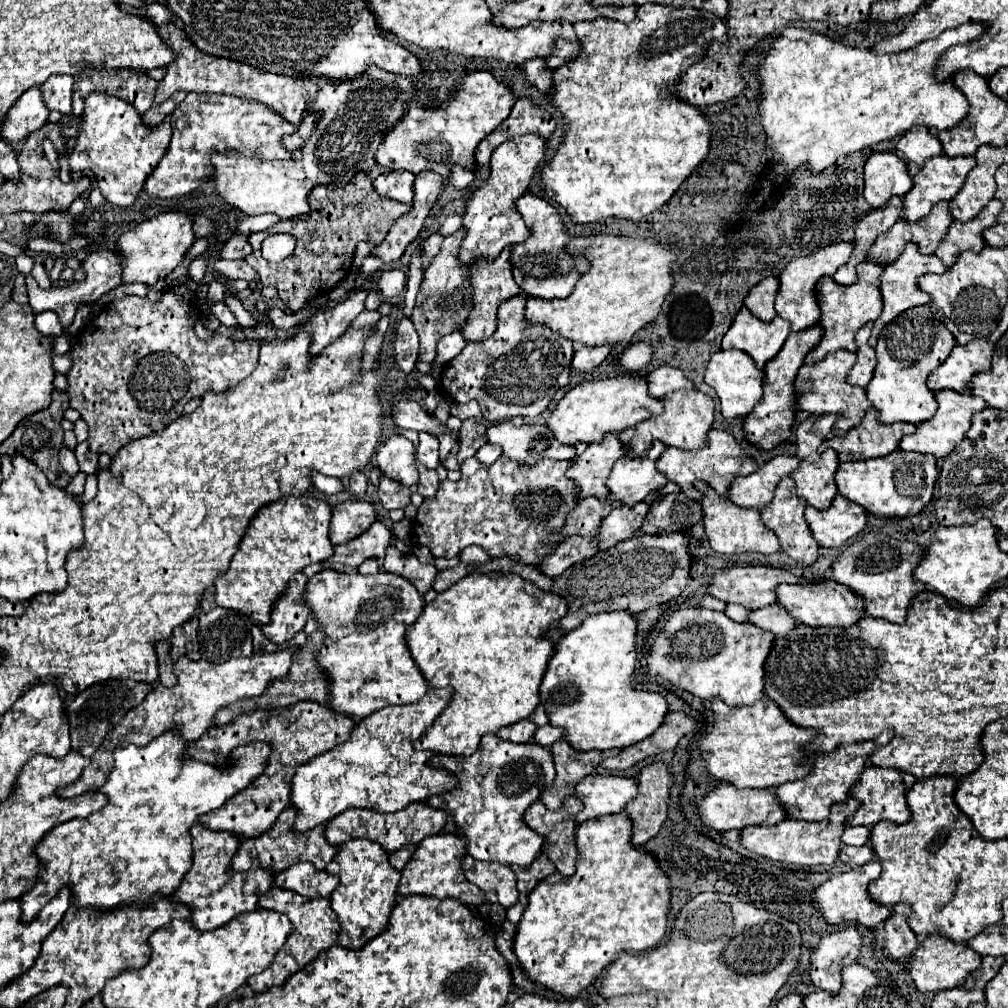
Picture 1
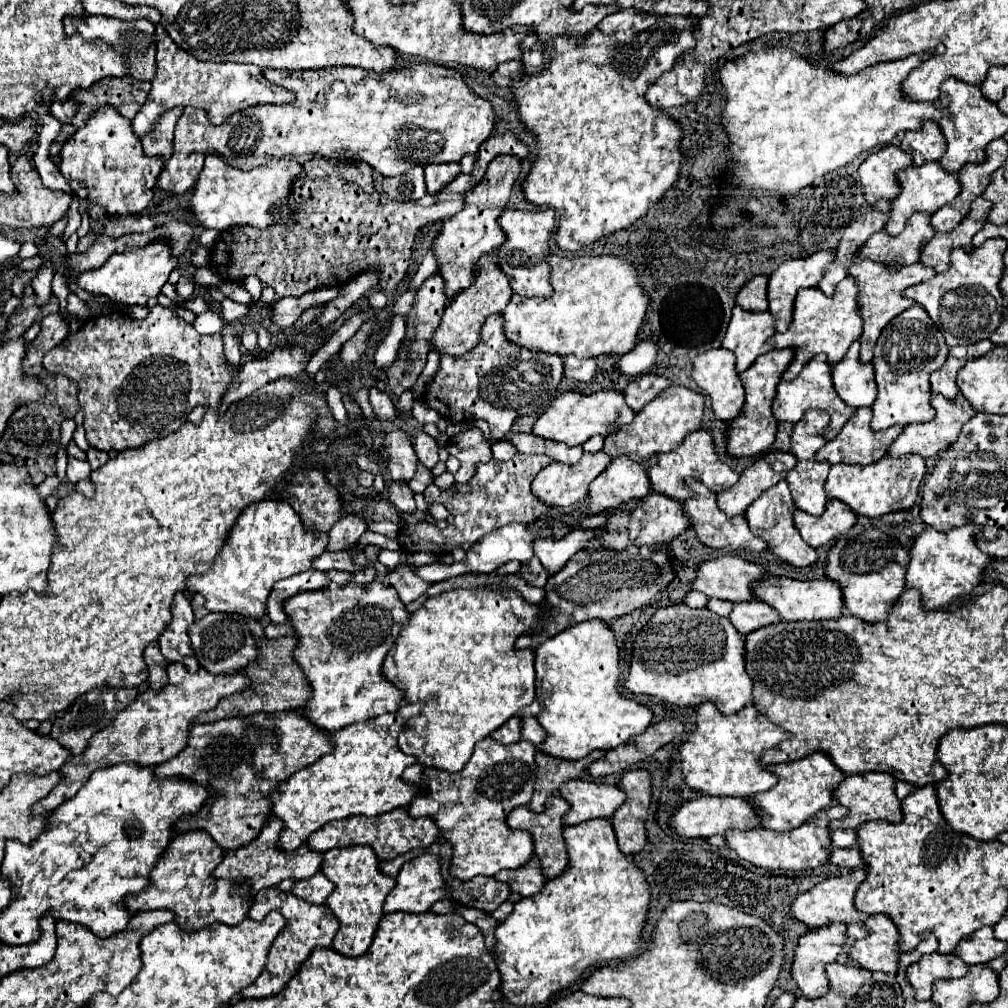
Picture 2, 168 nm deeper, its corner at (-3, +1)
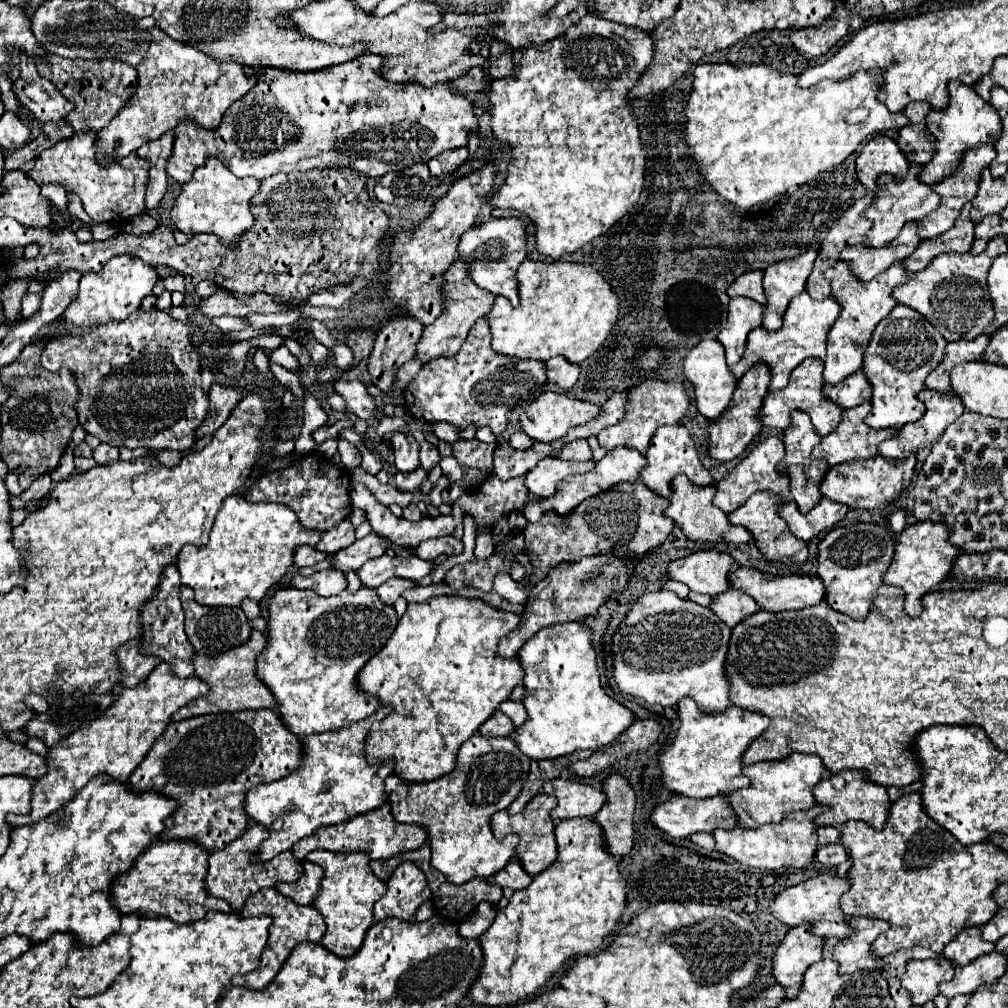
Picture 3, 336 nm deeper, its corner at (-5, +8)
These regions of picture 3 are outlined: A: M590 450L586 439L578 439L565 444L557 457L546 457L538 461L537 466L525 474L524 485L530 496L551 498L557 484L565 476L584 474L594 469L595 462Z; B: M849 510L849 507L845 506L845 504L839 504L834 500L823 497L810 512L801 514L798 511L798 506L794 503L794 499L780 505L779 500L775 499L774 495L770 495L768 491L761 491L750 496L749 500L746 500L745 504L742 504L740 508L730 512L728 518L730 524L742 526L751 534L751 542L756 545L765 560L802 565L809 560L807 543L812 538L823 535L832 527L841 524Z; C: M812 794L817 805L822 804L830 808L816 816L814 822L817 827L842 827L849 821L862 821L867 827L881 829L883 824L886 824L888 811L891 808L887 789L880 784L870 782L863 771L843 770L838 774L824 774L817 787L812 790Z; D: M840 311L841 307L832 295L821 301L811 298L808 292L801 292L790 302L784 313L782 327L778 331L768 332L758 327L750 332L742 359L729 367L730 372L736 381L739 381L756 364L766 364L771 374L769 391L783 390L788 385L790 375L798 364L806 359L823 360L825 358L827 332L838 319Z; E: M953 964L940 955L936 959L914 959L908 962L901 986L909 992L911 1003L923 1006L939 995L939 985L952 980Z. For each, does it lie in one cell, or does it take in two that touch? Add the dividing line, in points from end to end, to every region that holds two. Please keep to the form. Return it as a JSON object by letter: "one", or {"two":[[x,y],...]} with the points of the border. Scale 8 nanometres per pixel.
{"A":{"two":[[557,457],[575,462],[591,460]]},"B":{"two":[[780,505],[777,508],[777,515],[794,535],[807,542]]},"C":"one","D":"one","E":"one"}

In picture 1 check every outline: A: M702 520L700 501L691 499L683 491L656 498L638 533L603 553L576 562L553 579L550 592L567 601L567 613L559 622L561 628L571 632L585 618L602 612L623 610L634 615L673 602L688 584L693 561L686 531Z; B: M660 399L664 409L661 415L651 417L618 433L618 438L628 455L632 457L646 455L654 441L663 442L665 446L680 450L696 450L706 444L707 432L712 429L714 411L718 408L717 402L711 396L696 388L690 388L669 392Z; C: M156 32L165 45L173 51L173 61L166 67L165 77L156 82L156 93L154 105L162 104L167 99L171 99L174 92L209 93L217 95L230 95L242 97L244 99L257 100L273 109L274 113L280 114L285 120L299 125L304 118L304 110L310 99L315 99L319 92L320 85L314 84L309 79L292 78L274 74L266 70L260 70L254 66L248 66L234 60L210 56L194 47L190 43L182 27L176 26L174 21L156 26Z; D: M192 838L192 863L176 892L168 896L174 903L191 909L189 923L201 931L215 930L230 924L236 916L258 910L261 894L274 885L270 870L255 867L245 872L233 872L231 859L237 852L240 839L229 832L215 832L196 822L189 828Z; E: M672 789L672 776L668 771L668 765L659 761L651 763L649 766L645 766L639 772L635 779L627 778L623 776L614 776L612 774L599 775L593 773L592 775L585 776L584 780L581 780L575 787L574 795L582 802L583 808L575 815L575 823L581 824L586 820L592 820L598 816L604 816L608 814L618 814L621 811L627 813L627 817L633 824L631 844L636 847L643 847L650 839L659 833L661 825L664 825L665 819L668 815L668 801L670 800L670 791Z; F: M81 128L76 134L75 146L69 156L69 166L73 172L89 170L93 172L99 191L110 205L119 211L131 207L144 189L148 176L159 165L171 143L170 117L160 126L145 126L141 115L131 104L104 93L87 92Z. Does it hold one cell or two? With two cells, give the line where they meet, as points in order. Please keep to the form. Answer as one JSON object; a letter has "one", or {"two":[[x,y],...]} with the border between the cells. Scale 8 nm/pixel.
{"A":{"two":[[639,532],[655,535],[668,531],[682,531],[685,533]]},"B":"one","C":"one","D":"one","E":{"two":[[634,779],[637,793],[624,807],[624,810]]},"F":"one"}

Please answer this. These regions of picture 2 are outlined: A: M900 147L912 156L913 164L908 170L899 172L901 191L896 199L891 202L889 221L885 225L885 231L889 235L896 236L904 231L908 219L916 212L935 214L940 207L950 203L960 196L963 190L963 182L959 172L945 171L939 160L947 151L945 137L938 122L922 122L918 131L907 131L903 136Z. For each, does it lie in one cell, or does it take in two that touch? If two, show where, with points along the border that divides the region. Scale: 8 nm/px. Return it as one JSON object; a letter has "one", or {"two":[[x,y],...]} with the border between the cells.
{"A":{"two":[[938,162],[931,160],[919,166],[912,164]]}}

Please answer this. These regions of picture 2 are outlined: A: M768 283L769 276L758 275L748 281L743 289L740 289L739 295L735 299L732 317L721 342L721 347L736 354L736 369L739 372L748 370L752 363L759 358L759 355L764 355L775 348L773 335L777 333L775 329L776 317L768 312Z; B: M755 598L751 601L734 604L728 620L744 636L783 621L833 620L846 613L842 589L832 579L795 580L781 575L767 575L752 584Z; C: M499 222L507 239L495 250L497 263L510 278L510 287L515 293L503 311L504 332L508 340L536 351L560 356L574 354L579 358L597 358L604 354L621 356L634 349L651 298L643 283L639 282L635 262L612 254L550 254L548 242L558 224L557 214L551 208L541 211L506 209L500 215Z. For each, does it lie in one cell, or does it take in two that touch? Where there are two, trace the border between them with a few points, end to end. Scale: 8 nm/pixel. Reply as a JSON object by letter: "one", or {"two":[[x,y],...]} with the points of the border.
{"A":{"two":[[735,306],[737,305],[753,312],[767,311]]},"B":{"two":[[755,598],[757,597],[767,602],[781,619]]},"C":{"two":[[549,253],[546,261],[550,266],[552,293],[549,296],[543,297],[515,294]]}}

